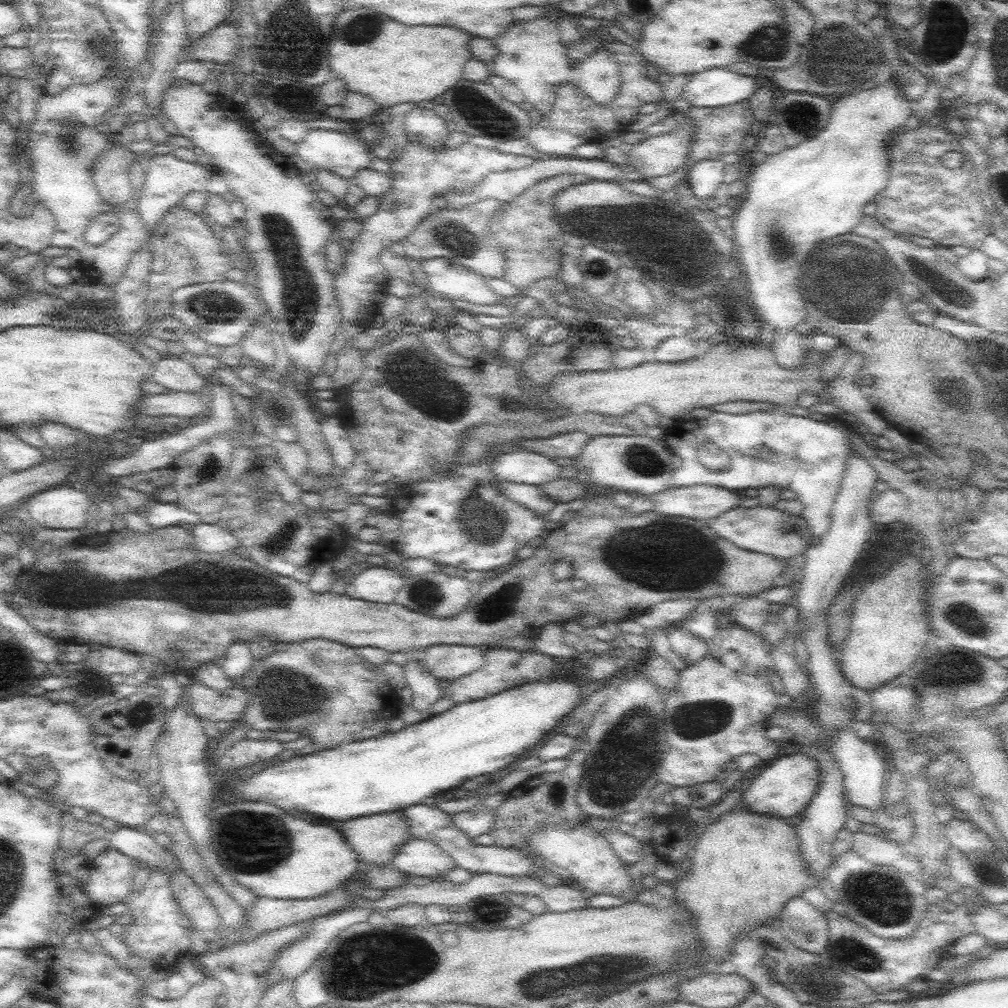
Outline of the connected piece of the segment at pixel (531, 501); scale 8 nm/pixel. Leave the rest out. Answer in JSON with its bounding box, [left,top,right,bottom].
[497,481,555,516]

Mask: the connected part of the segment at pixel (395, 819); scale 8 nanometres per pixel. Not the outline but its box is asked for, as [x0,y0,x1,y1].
[341,809,412,866]

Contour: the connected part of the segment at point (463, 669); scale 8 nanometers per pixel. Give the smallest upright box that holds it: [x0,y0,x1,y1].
[417,644,485,682]

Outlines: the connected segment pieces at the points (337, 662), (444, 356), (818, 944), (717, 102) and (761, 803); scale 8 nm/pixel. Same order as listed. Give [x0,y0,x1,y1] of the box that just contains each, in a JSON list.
[[236,638,404,752],[420,317,479,366],[777,895,829,954],[681,67,758,108],[740,754,820,818]]

